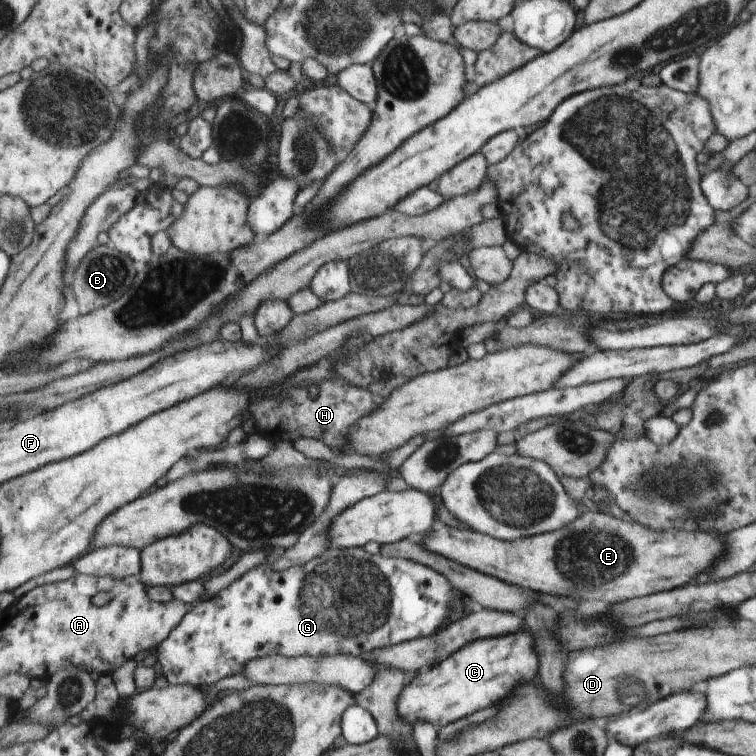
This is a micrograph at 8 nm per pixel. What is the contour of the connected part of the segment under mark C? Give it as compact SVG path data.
M528 630L470 642L450 654L450 658L436 664L430 672L422 670L411 682L406 682L404 694L400 694L400 716L410 724L416 720L426 720L436 728L442 728L474 714L476 710L498 704L520 684L532 682L538 674L538 666L534 636Z

